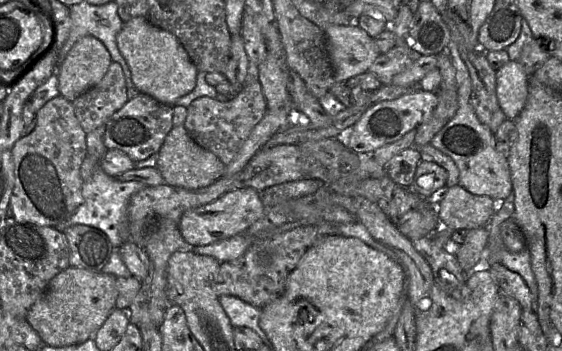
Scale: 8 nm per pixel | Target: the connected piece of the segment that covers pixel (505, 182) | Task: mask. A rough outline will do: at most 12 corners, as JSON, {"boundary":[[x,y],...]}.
{"boundary":[[450,37],[459,107],[430,144],[454,160],[459,186],[505,201],[507,155],[472,106],[470,74]]}

